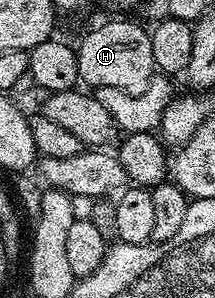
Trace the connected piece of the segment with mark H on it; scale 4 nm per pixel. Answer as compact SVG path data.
M105 22L97 26L76 47L79 79L89 88L119 88L125 94L144 92L151 84L155 67L151 56L149 30L137 22Z

